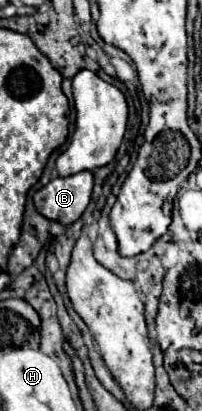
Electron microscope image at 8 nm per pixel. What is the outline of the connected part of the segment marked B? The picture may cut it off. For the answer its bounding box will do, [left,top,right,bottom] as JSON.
[33,172,93,226]

